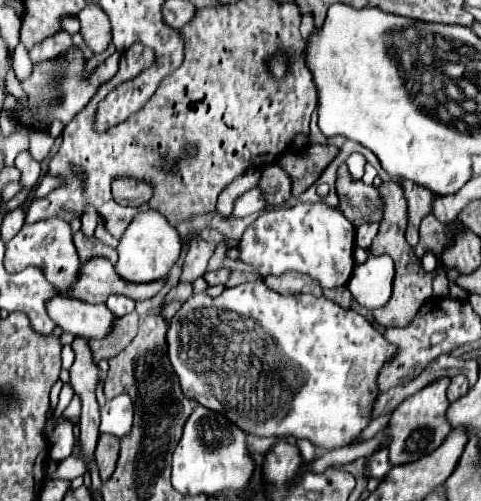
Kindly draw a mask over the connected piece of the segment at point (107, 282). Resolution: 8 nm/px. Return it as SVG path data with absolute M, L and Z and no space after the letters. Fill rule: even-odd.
M95 257L81 267L77 285L69 291L69 297L77 297L89 303L105 303L109 295L121 293L135 301L157 295L165 285L165 279L153 283L129 283L117 275L107 259Z

